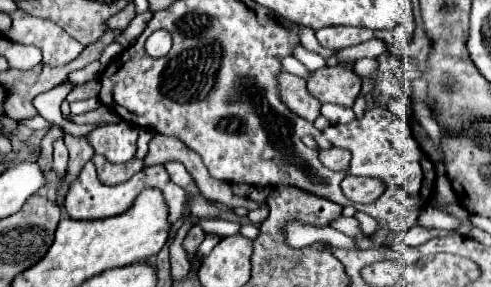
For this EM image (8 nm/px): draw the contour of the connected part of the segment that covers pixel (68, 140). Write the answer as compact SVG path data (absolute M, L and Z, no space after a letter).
M66 134L64 136L64 144L70 150L70 160L68 160L68 174L60 184L60 192L58 192L58 200L56 200L60 206L64 202L64 194L68 190L68 182L72 182L72 178L78 174L80 166L84 166L84 162L92 160L92 154L94 154L94 148L90 146L88 138L76 138L76 136Z

